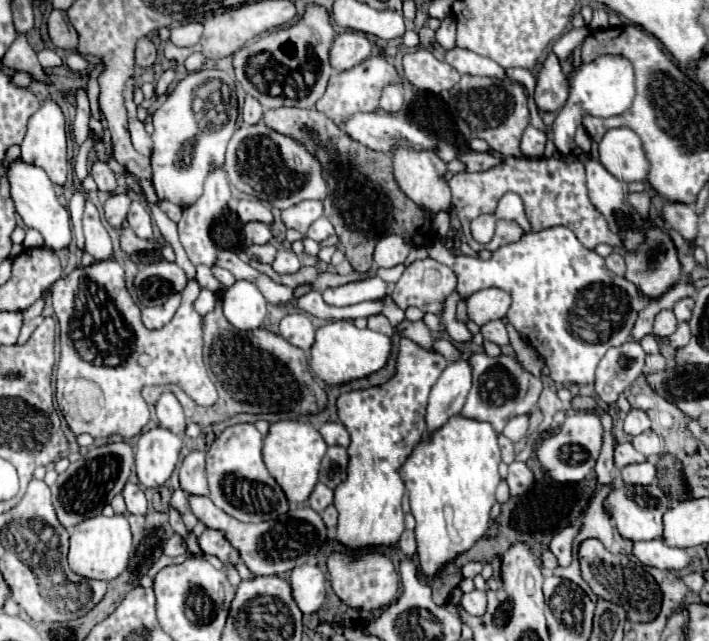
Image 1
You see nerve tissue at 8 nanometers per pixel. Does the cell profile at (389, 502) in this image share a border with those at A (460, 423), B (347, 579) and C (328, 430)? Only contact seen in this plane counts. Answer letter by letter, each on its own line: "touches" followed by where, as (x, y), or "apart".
A: touches (405, 463)
B: touches (371, 549)
C: touches (347, 432)

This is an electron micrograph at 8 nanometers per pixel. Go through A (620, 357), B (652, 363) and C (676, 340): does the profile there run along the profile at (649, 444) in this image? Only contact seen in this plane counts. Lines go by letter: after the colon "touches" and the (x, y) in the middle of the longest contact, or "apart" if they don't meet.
A: apart
B: apart
C: apart

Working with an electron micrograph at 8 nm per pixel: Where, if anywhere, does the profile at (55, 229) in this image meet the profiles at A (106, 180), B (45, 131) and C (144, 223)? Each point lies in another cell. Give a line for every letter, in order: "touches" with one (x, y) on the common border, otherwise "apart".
A: apart
B: touches (42, 169)
C: apart

